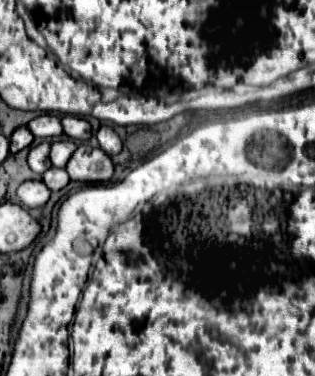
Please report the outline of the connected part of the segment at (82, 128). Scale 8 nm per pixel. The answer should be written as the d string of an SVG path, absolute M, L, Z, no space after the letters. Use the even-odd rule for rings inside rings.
M64 116L62 126L64 126L64 134L68 134L72 140L86 142L86 140L92 138L90 124L80 116Z

